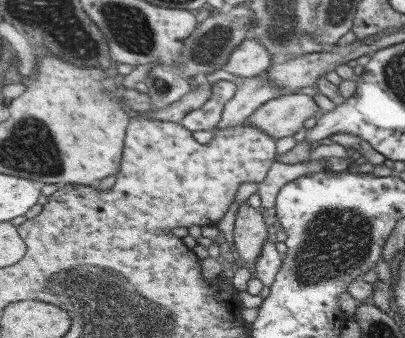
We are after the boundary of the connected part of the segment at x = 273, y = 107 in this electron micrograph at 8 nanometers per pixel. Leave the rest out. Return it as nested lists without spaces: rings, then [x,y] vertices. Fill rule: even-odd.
[[[301,92],[281,95],[266,102],[248,118],[248,124],[265,131],[273,139],[293,136],[307,118],[318,111],[313,98]]]

